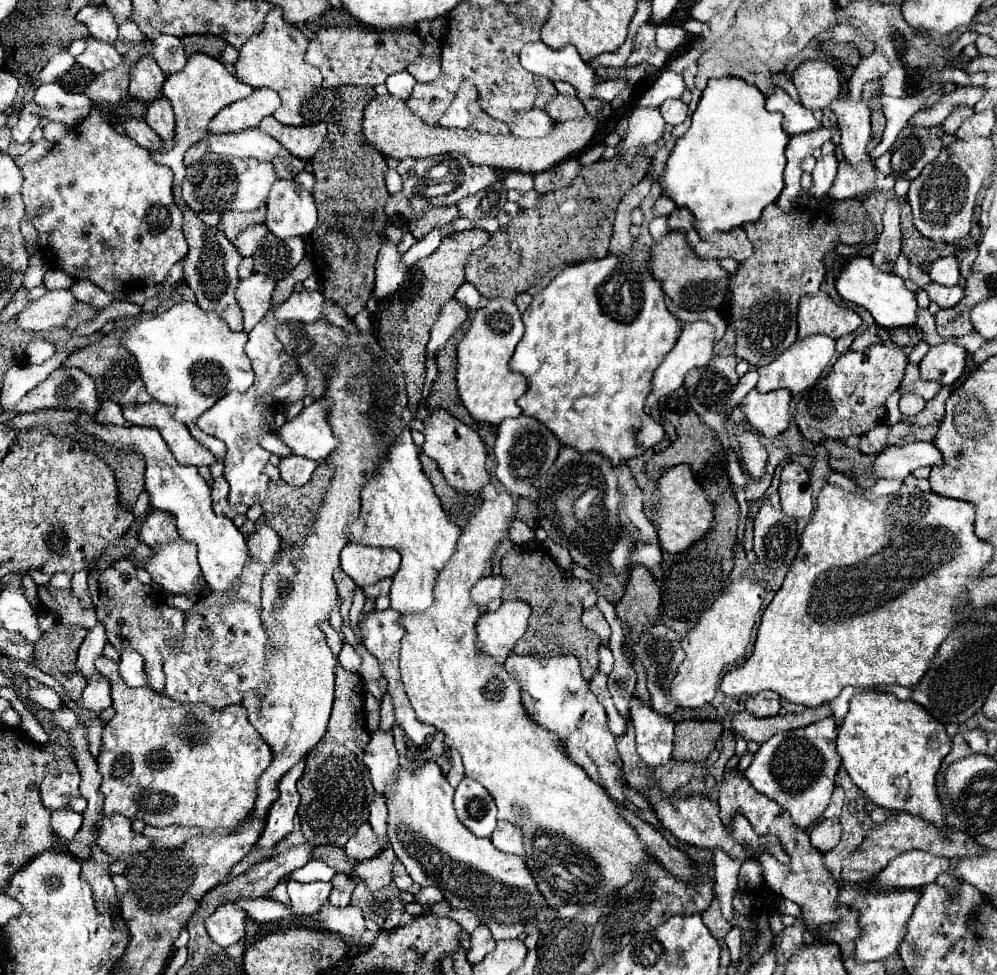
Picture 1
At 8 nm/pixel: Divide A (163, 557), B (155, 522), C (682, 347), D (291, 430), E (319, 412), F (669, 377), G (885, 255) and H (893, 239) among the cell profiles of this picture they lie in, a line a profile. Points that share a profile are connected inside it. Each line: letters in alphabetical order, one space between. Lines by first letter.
A
B
C F
D E
G H

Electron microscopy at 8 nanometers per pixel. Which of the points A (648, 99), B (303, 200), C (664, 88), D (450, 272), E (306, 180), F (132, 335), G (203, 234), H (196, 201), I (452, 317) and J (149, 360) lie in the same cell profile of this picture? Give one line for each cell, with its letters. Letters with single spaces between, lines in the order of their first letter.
A C
B
D
E
F J
G
H
I

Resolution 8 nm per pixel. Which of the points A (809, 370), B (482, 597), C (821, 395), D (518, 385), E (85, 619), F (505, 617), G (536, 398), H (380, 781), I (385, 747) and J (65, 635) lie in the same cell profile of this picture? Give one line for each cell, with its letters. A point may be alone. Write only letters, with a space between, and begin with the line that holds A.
A
B
C
D
E
F
G
H I
J

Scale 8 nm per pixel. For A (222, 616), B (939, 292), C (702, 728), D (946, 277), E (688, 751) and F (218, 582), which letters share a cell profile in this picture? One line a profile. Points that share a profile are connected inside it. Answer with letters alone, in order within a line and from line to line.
A
B
C E
D
F

